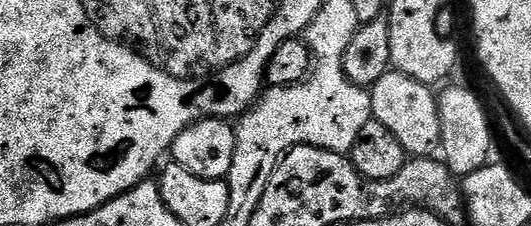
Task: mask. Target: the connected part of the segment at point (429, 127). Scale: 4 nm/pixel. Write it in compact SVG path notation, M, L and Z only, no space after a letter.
M388 70L369 89L371 94L371 115L401 146L406 150L408 157L427 158L440 147L441 120L438 118L439 103L434 91L428 85L417 82L405 74Z

